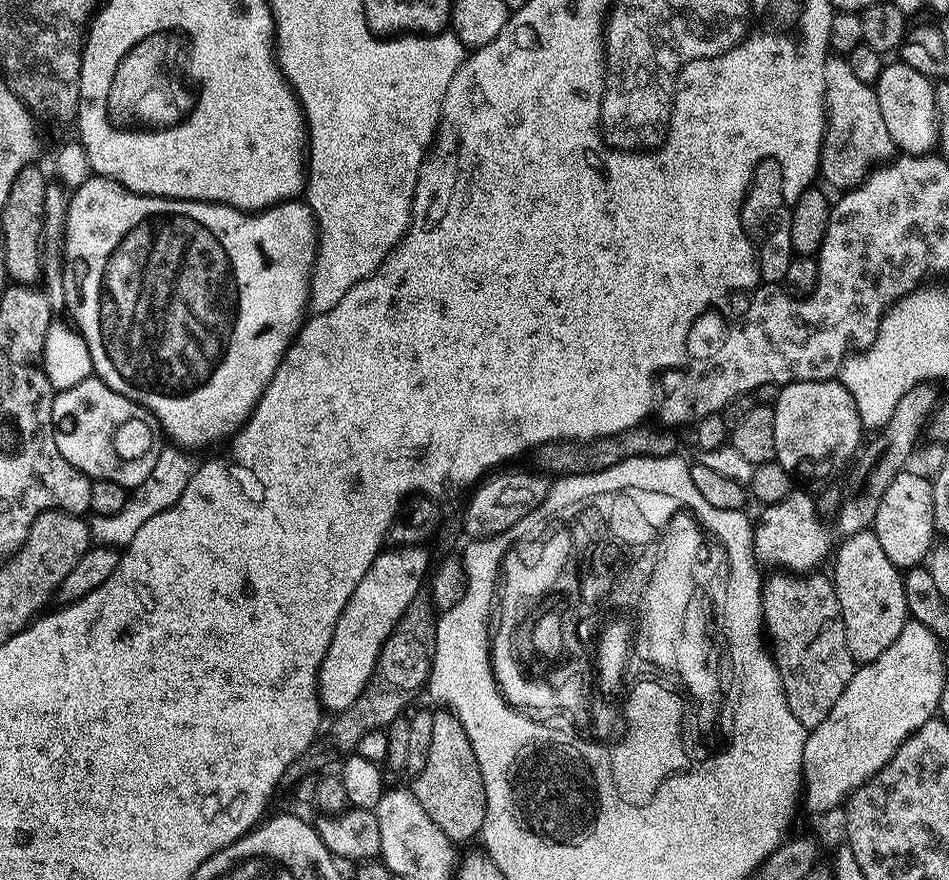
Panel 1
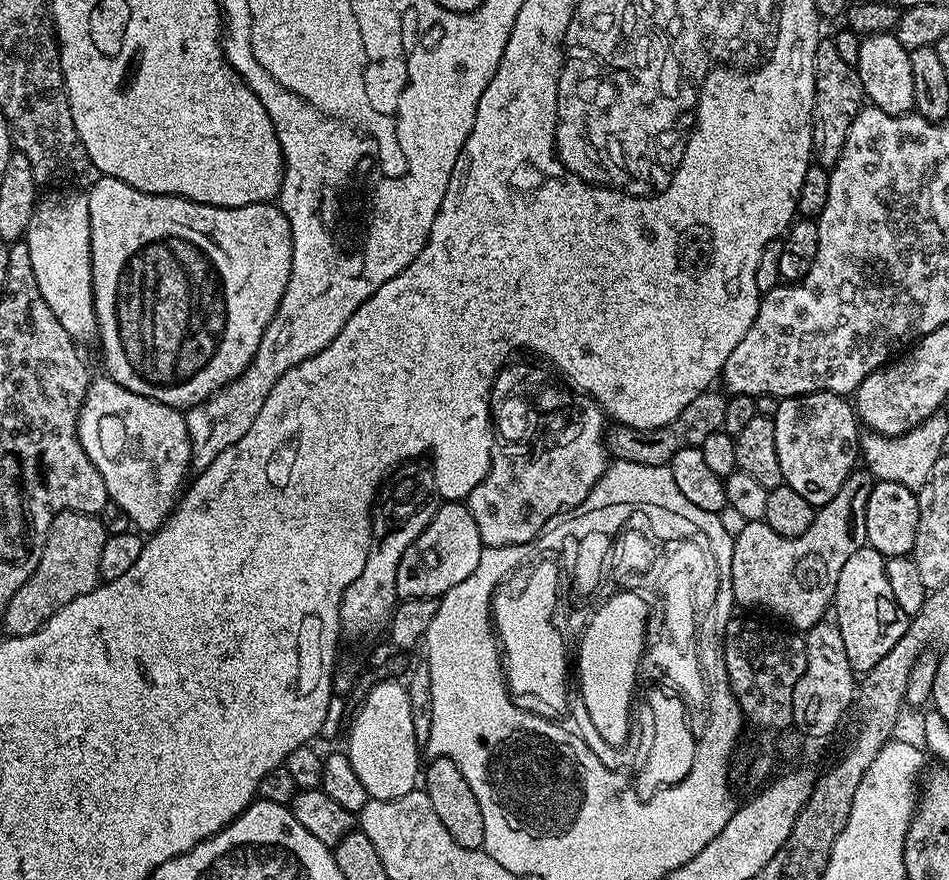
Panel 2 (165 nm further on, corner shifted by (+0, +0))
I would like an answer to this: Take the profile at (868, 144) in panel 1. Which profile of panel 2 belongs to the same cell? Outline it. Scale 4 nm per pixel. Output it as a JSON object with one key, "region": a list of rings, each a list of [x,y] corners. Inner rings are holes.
{"region":[[[821,39],[814,62],[816,101],[812,111],[812,155],[821,168],[831,169],[842,154],[846,134],[865,103],[864,87],[853,65],[846,63],[836,49],[835,39]]]}

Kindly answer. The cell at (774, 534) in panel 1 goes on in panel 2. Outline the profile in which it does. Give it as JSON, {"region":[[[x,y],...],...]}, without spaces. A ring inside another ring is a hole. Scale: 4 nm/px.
{"region":[[[853,470],[842,482],[842,490],[815,509],[813,524],[800,537],[779,536],[764,520],[744,523],[732,542],[733,601],[744,608],[761,608],[796,630],[807,630],[821,623],[824,611],[833,607],[842,566],[846,566],[850,554],[865,547],[868,539],[866,502],[873,483],[869,471]]]}

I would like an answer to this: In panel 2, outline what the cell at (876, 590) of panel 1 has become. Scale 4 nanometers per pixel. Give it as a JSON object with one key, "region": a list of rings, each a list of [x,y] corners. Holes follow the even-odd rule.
{"region":[[[867,546],[860,548],[838,574],[836,598],[834,601],[834,623],[842,634],[842,646],[846,646],[846,658],[850,658],[853,672],[863,674],[870,671],[890,650],[894,642],[906,634],[910,617],[894,602],[894,593],[890,591],[890,581],[886,579],[885,556],[878,550]]]}

